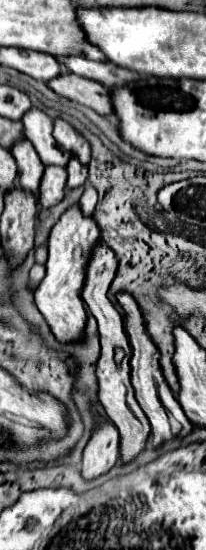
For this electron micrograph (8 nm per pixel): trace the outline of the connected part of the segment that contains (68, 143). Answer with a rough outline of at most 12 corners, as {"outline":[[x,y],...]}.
{"outline":[[54,119],[54,139],[60,147],[90,161],[88,141],[66,121]]}

